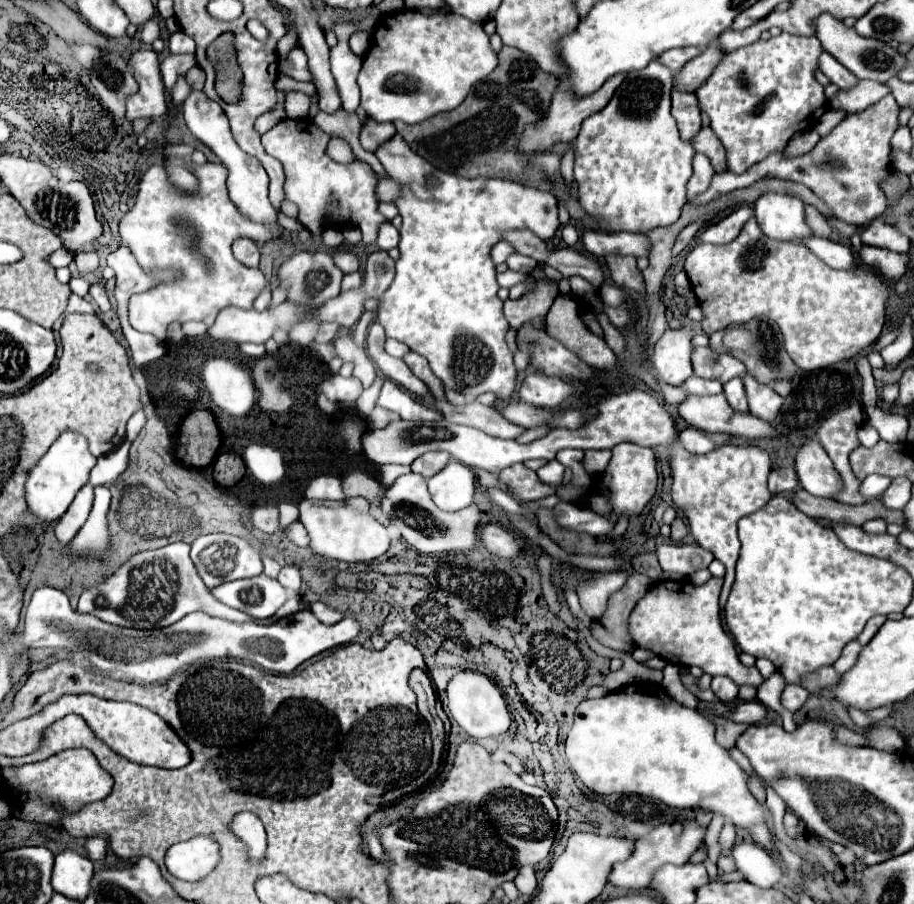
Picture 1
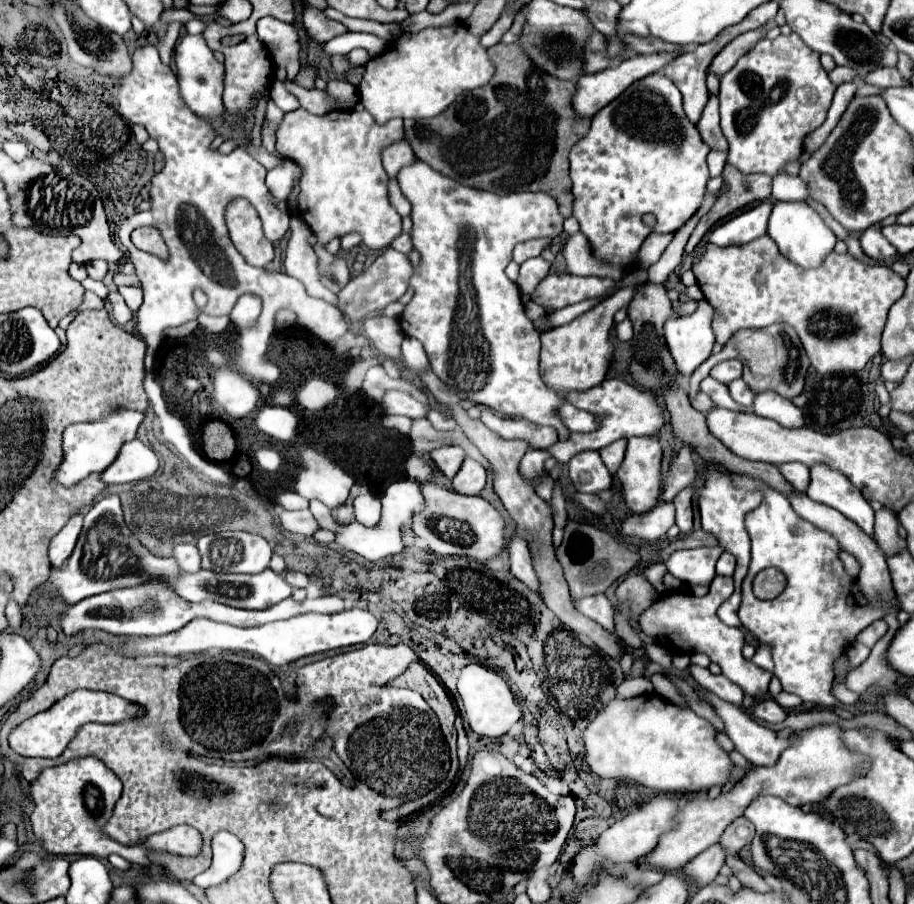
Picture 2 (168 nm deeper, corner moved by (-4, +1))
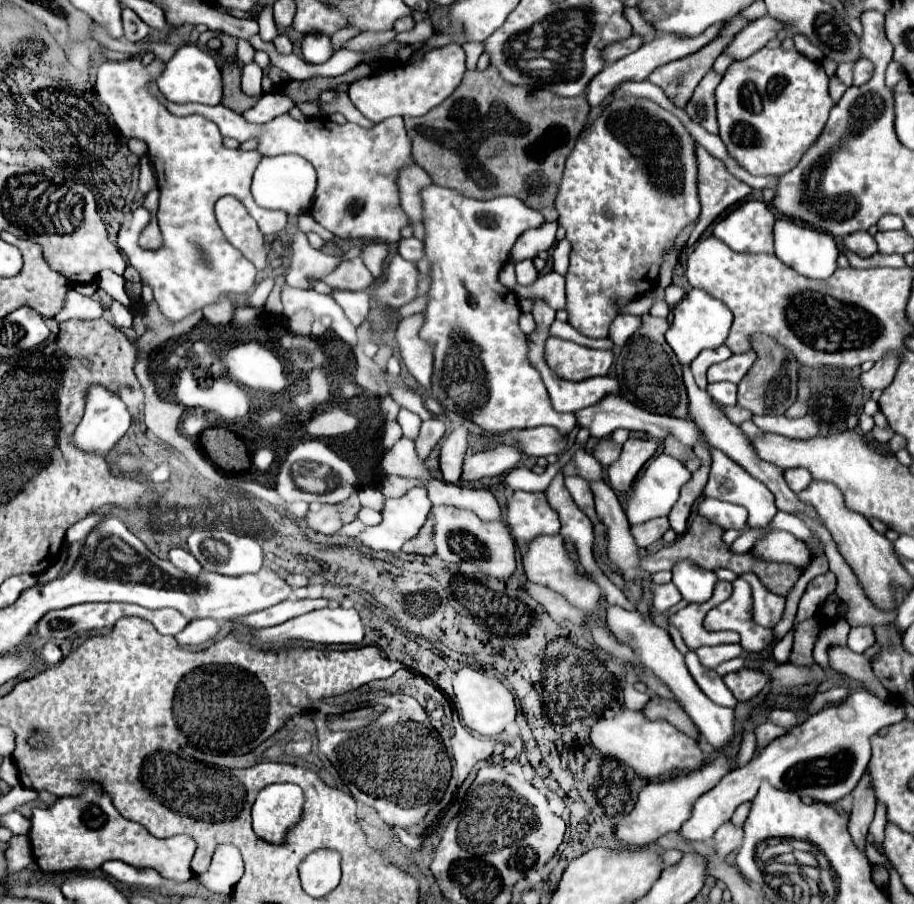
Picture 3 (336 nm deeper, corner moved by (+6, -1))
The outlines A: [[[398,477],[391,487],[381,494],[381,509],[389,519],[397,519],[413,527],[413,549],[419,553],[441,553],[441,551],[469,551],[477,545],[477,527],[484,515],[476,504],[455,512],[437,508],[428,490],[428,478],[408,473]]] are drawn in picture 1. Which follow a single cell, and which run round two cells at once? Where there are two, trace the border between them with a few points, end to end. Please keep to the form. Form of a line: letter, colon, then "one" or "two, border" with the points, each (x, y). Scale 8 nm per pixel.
A: one

